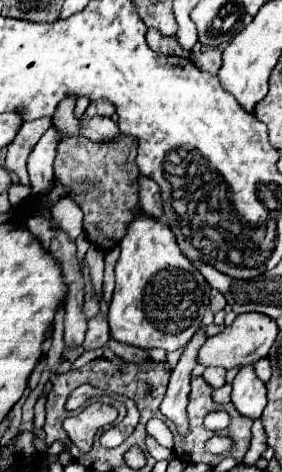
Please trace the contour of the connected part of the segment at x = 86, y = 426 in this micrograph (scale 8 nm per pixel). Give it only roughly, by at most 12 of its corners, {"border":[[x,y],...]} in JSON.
{"border":[[101,402],[64,422],[70,440],[88,452],[96,432],[118,412]]}

